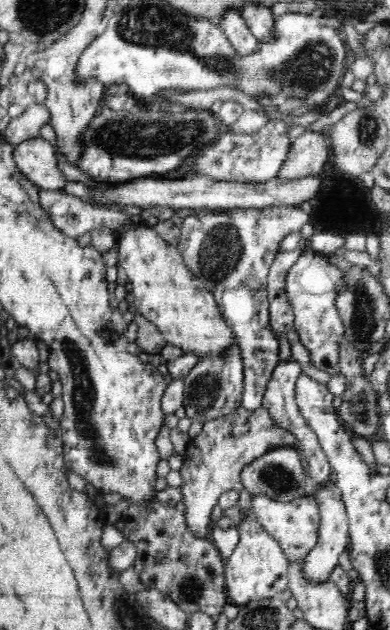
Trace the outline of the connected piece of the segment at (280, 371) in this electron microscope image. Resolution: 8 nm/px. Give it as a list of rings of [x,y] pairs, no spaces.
[[[291,358],[286,362],[279,360],[278,364],[274,366],[270,376],[270,382],[266,386],[266,392],[263,396],[263,406],[268,407],[269,413],[276,419],[276,423],[290,434],[297,438],[297,443],[304,450],[306,459],[309,461],[309,473],[306,475],[305,494],[304,497],[314,497],[316,487],[330,479],[332,468],[326,459],[326,453],[322,450],[320,441],[316,433],[310,428],[308,421],[304,419],[295,399],[295,382],[301,375],[300,364]]]

